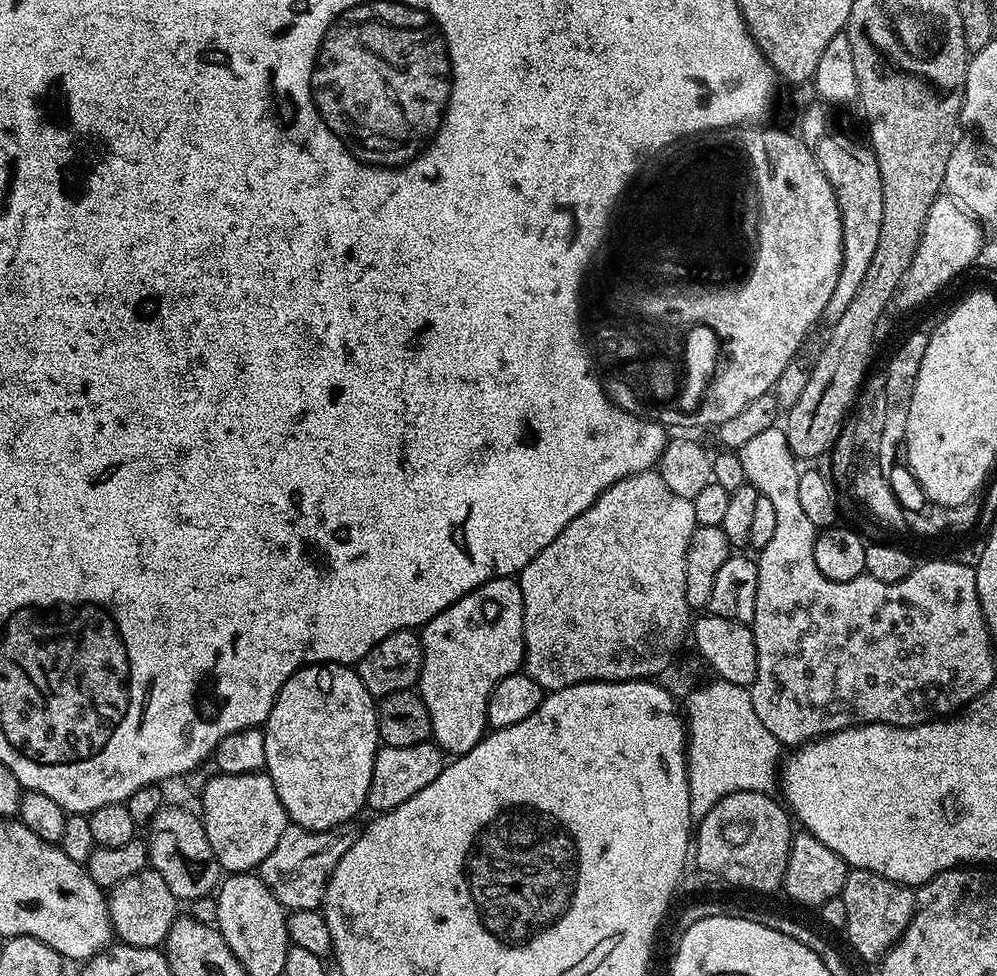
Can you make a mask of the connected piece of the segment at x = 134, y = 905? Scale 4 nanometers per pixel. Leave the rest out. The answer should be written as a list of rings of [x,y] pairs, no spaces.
[[[145,870],[118,882],[107,893],[113,933],[135,948],[160,948],[178,915],[175,894],[157,872]]]

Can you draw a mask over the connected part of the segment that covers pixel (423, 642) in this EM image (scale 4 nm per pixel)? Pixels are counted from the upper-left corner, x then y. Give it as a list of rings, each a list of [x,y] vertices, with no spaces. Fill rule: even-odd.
[[[497,576],[495,580],[487,580],[482,586],[475,588],[470,594],[466,594],[462,598],[458,598],[458,602],[454,602],[450,606],[446,606],[446,610],[442,610],[438,614],[434,614],[434,618],[430,618],[418,632],[420,645],[422,646],[422,670],[418,681],[418,691],[422,702],[426,702],[426,710],[430,710],[430,722],[432,723],[432,740],[445,753],[451,754],[453,757],[466,754],[470,750],[474,750],[474,746],[478,746],[478,742],[489,731],[488,726],[488,699],[494,690],[494,686],[498,686],[498,682],[502,678],[506,678],[510,674],[521,671],[524,663],[524,603],[522,602],[522,590],[519,583],[515,579],[507,576]]]

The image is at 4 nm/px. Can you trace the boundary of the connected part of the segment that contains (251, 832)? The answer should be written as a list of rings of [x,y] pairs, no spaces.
[[[263,771],[250,774],[222,772],[209,776],[198,799],[212,855],[221,869],[228,874],[259,869],[266,854],[270,854],[270,850],[278,846],[282,830],[286,830],[290,823],[282,802],[278,802],[278,794],[274,790],[271,776]]]

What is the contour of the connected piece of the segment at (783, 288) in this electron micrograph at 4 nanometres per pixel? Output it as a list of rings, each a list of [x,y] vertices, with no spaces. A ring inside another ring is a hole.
[[[756,126],[754,131],[748,132],[748,136],[744,136],[741,144],[747,146],[748,152],[752,152],[752,160],[756,160],[756,176],[760,176],[760,200],[764,200],[764,228],[760,228],[760,264],[756,264],[756,276],[752,276],[752,280],[748,280],[748,288],[740,288],[740,292],[724,292],[724,296],[715,296],[714,302],[707,304],[704,308],[704,317],[714,320],[726,335],[732,336],[732,364],[728,364],[728,372],[724,372],[724,376],[721,376],[716,388],[712,390],[712,396],[708,396],[708,404],[704,404],[704,413],[700,415],[700,426],[710,426],[710,424],[719,426],[722,422],[726,422],[726,418],[734,418],[734,414],[740,414],[746,406],[750,406],[750,402],[754,402],[754,398],[762,398],[775,389],[782,370],[786,370],[786,366],[791,360],[797,359],[799,352],[796,351],[799,350],[800,343],[807,338],[808,331],[815,326],[816,320],[818,324],[818,321],[823,317],[826,302],[830,302],[830,294],[834,294],[834,286],[838,282],[838,274],[842,266],[842,218],[838,210],[838,202],[834,198],[834,190],[830,186],[826,174],[822,174],[814,154],[804,143],[799,148],[784,146],[785,129],[783,127],[764,127],[768,126]]]

